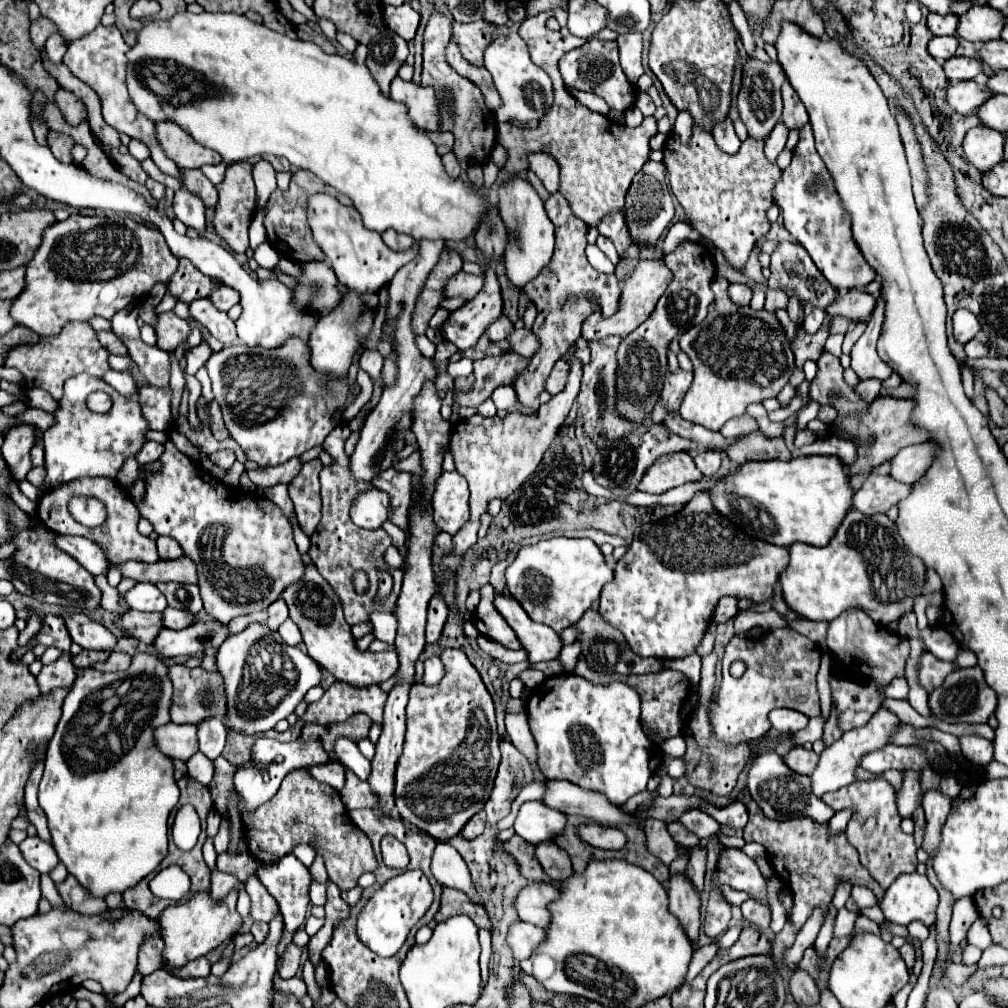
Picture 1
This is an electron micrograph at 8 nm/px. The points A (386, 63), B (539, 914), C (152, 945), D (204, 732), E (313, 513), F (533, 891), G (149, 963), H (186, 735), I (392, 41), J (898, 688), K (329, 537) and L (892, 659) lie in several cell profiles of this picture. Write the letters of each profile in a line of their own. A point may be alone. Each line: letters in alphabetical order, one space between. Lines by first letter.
A I
B F
C G
D
E
H
J
K
L

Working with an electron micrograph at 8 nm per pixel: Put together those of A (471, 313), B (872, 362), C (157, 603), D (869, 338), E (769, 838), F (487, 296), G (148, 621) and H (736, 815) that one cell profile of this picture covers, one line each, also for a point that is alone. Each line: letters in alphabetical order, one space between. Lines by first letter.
A F
B D
C
E
G
H

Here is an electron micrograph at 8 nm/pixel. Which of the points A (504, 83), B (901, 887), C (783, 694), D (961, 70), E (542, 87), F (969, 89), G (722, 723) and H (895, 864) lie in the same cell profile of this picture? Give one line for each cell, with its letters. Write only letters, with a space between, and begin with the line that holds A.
A E
B
C G
D
F
H

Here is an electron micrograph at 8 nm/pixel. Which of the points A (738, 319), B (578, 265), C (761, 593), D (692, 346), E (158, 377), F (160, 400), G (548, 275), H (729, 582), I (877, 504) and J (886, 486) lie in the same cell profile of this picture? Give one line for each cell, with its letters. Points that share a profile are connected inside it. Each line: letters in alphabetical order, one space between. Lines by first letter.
A D
B G
C H
E
F
I J

